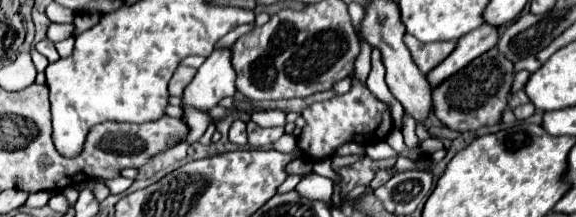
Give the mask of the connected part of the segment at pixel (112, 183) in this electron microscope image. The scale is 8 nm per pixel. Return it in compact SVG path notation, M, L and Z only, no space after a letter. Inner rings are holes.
M121 176L111 180L101 178L95 178L94 180L105 183L105 185L109 187L111 194L120 194L128 189L133 183L133 180Z

